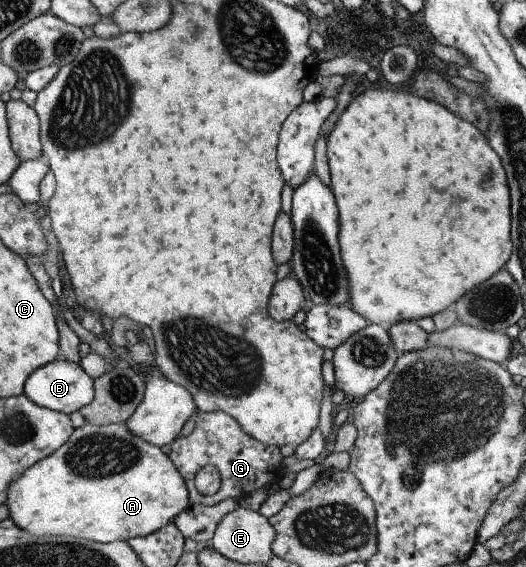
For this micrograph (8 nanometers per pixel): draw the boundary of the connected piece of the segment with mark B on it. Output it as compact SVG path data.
M59 357L56 360L50 361L49 364L37 368L25 380L22 394L27 396L37 406L71 415L74 411L79 411L83 406L89 404L93 399L94 392L92 380L85 374L80 364L68 362Z

